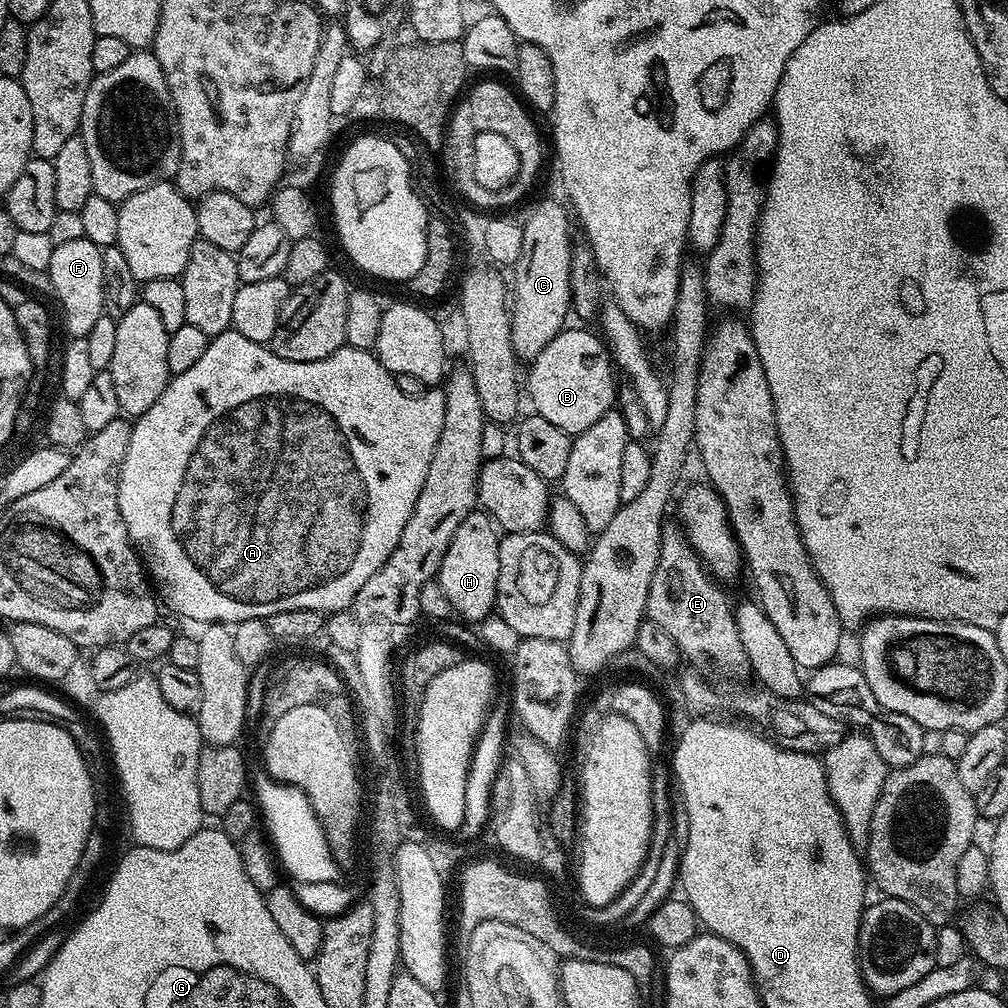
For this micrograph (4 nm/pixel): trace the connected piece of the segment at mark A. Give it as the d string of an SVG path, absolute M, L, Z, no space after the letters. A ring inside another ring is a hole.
M229 330L211 337L206 346L206 354L202 354L202 358L198 358L197 364L190 366L190 370L186 370L183 374L172 376L166 390L162 390L158 402L154 402L154 406L150 406L150 410L146 414L135 417L132 424L130 446L126 450L126 458L122 462L120 485L118 486L118 506L122 510L122 522L126 522L128 537L132 539L149 577L154 581L159 599L163 603L165 600L178 615L185 616L188 620L197 620L200 626L210 624L235 626L247 620L258 620L274 614L282 614L282 610L314 610L325 614L342 612L353 607L355 596L359 590L369 581L370 576L383 566L390 558L391 552L398 546L402 530L405 529L406 522L409 521L410 514L414 510L414 502L418 502L422 482L426 482L426 470L430 470L430 458L434 454L434 446L438 446L438 438L442 434L442 422L445 418L446 402L443 391L439 387L429 387L420 396L402 394L402 390L398 390L396 385L396 377L386 370L386 366L382 366L375 351L345 346L334 350L334 354L330 354L330 358L318 358L318 362L290 362L286 358L278 358L278 354L274 354L271 347L258 342L250 342L250 338L242 338L242 334Z

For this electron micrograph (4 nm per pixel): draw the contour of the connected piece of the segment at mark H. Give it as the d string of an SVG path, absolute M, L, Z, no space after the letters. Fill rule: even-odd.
M483 510L471 512L454 531L445 557L442 558L438 579L457 617L479 622L493 615L498 586L498 550L500 536L491 516Z

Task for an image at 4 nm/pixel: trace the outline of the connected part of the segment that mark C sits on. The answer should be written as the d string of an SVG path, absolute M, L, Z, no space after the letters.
M544 200L522 220L522 254L514 266L516 292L514 288L514 295L510 300L512 345L521 361L531 362L538 354L542 354L542 350L546 350L546 346L554 342L557 334L564 331L564 319L572 312L570 258L574 247L573 221L570 219L569 209L565 205L564 208L556 200Z

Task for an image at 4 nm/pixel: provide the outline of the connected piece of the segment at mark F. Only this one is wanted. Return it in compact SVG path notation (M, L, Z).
M86 239L57 244L47 273L52 283L52 292L60 299L60 308L64 311L64 324L69 332L67 335L72 338L88 336L94 322L98 322L98 318L104 315L102 254L99 246Z

